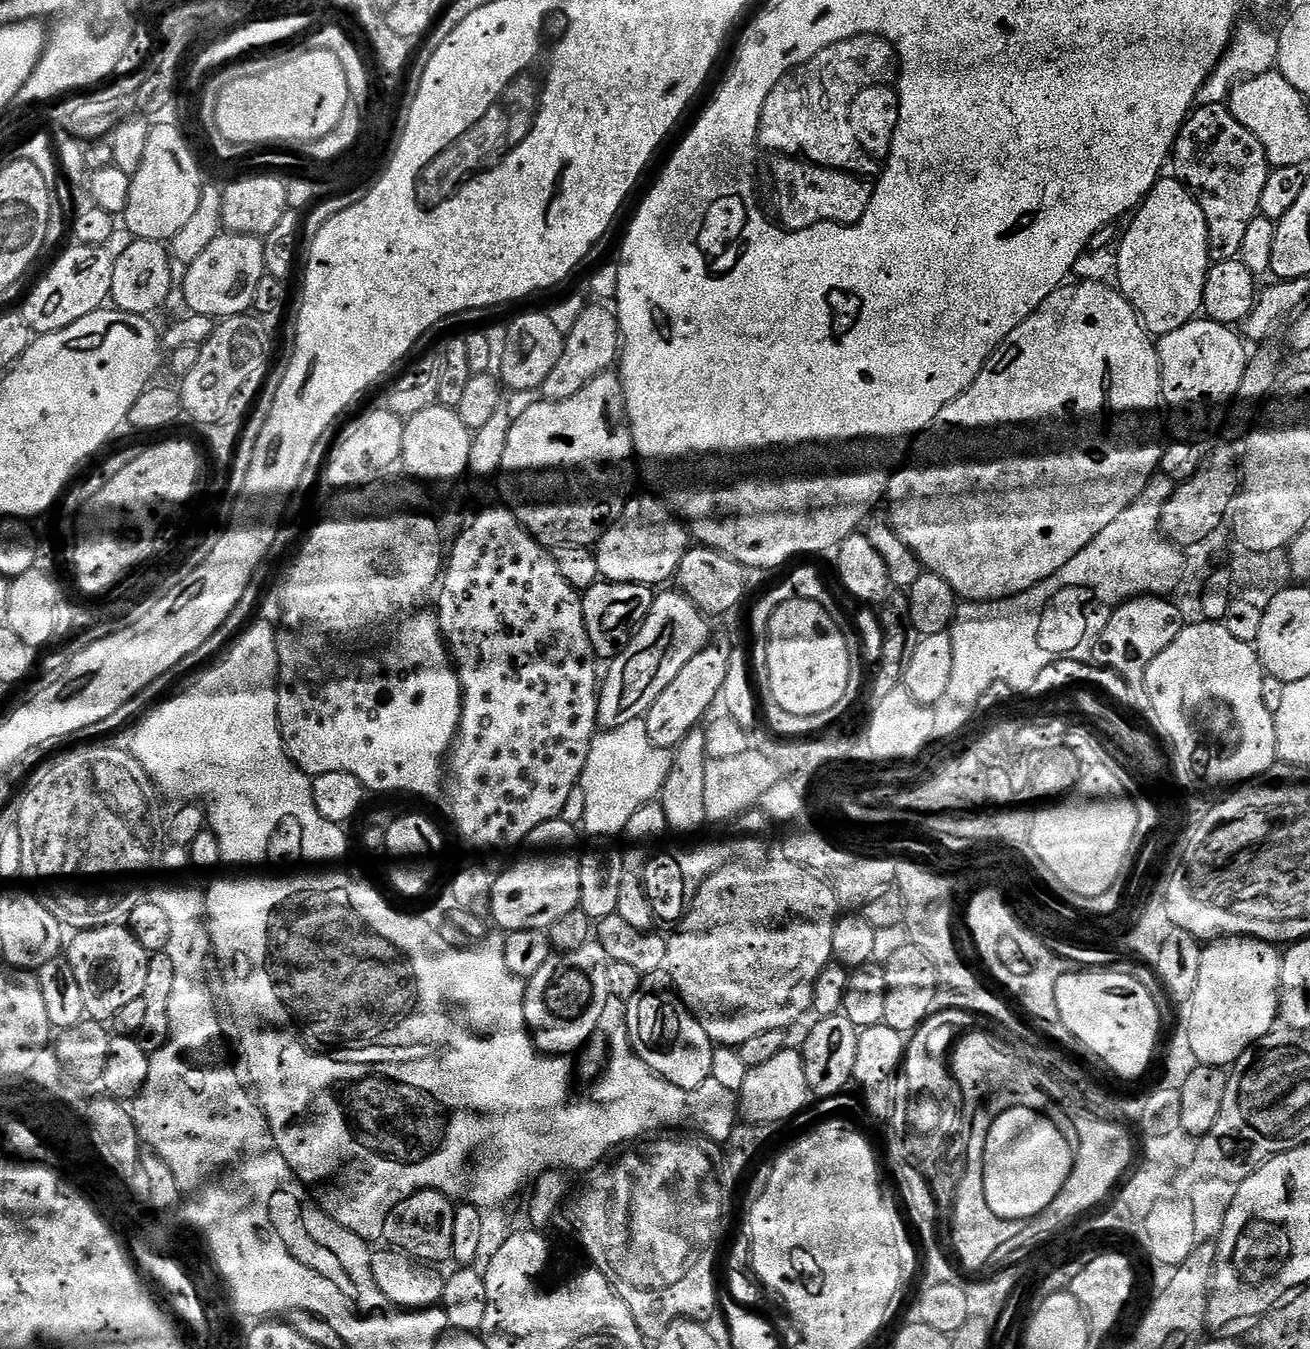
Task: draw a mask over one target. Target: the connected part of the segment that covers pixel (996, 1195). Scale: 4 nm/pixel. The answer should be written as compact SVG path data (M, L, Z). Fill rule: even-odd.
M1021 1106L1021 1108L1008 1108L999 1117L998 1115L992 1121L992 1128L988 1132L986 1138L986 1150L984 1151L984 1173L986 1174L986 1202L990 1202L990 1210L994 1210L994 1214L998 1214L998 1218L1006 1218L1017 1222L1032 1222L1044 1215L1044 1211L1050 1207L1060 1196L1060 1191L1064 1188L1064 1184L1070 1178L1072 1173L1072 1162L1074 1159L1073 1145L1068 1145L1069 1137L1057 1128L1057 1121L1051 1120L1047 1115L1041 1114L1033 1108Z

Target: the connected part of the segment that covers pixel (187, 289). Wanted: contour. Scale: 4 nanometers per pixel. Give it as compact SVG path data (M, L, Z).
M246 232L216 235L198 258L188 265L182 285L184 304L189 313L213 318L245 315L255 302L258 282L266 274L264 240Z

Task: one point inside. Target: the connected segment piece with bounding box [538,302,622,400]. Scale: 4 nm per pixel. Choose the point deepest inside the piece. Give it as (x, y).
(594, 342)

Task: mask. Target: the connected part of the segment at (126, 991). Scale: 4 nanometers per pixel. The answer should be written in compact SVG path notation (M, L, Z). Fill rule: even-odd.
M112 924L109 928L89 928L75 933L66 948L66 962L82 994L82 1006L93 1021L115 1021L121 1010L137 1003L146 986L146 953L127 927Z

